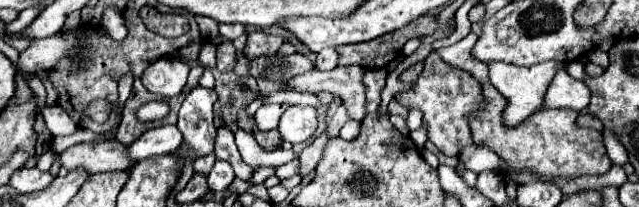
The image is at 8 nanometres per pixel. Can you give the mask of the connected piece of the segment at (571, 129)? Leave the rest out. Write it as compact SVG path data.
M483 85L483 95L487 97L487 107L469 119L471 133L473 133L473 139L475 139L477 145L491 147L503 161L507 161L507 167L535 171L535 173L543 175L547 181L553 175L561 175L561 177L599 175L599 173L607 173L611 169L613 163L607 157L607 151L605 151L605 145L603 145L603 135L599 131L595 131L595 129L581 129L581 127L577 127L575 125L575 119L579 115L577 111L573 111L573 109L547 109L543 105L539 111L535 111L531 117L527 117L527 121L523 121L521 125L509 129L501 121L501 113L503 113L503 109L507 105L507 99L493 85Z

